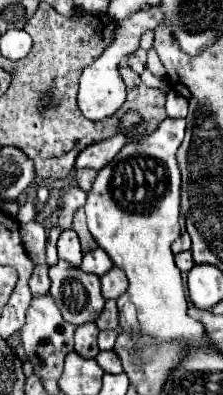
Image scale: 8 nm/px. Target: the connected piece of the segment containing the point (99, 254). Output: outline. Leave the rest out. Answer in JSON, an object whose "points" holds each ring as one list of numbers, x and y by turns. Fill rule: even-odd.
{"points":[[96,248,96,250,88,252,88,254,84,254,84,260,82,260,82,266,80,266,80,268,82,268,84,272,102,276,102,274,106,274,112,266,114,266,114,264,110,262,110,258,106,258,106,252,104,252,102,248]]}

